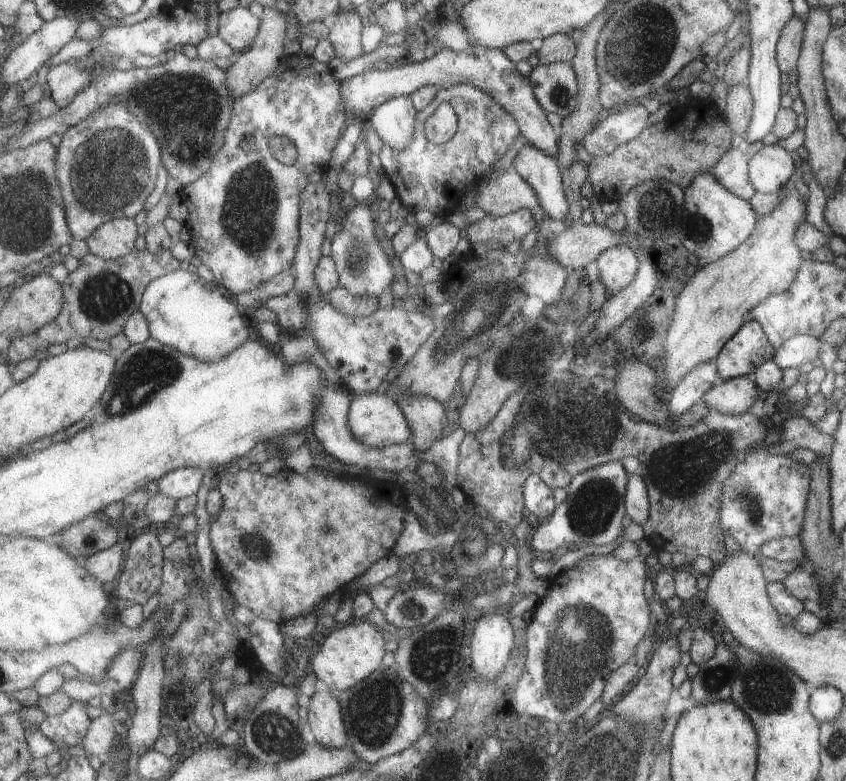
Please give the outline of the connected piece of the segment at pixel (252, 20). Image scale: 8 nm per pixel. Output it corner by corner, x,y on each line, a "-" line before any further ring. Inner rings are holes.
237,6
219,16
219,38
237,54
243,54
255,44
261,34
263,18
257,18
249,8

